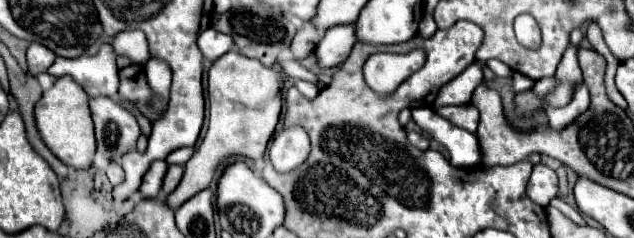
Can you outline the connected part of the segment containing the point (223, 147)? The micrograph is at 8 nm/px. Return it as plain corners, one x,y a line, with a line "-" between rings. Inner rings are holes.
227,51
227,55
219,57
209,69
209,101
211,101
211,117
209,129
193,153
193,157
185,165
183,179
179,187
167,195
167,205
171,209
181,207
195,193
203,191
215,173
215,167
227,155
245,155
253,161
259,161
265,153
265,147
275,131
281,113
281,85
283,75
275,69
263,67
257,59
243,57
235,51

